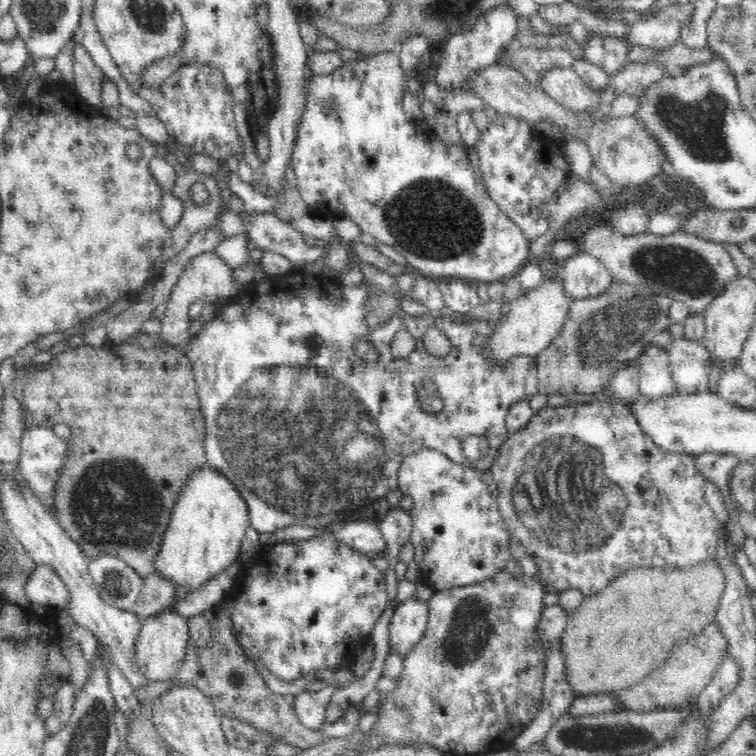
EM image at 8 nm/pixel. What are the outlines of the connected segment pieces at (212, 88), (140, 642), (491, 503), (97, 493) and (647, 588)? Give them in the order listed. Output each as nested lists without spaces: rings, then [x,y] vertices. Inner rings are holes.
[[[182,64],[160,87],[150,102],[153,113],[168,128],[178,142],[188,145],[194,152],[207,154],[223,162],[228,156],[242,159],[242,139],[238,135],[236,119],[232,108],[232,93],[224,75],[209,64]]]
[[[172,610],[159,612],[141,621],[134,646],[134,662],[147,680],[172,680],[179,673],[189,642],[189,625],[186,617]]]
[[[420,449],[412,454],[406,456],[406,460],[402,461],[399,465],[398,471],[398,486],[402,493],[405,495],[405,500],[408,504],[408,510],[412,517],[412,532],[409,540],[414,546],[414,561],[419,566],[421,576],[420,579],[425,584],[432,587],[434,590],[446,590],[454,587],[463,587],[466,585],[476,584],[478,581],[491,579],[497,572],[503,571],[506,566],[506,562],[512,558],[512,552],[510,552],[510,537],[507,526],[500,515],[499,507],[497,504],[498,485],[494,481],[494,477],[491,472],[480,471],[472,466],[464,466],[462,464],[454,463],[442,452],[432,449]]]
[[[135,333],[120,344],[107,340],[101,347],[87,344],[81,344],[77,347],[68,346],[65,351],[48,361],[48,364],[44,364],[40,370],[30,374],[30,378],[28,378],[26,386],[24,386],[22,404],[26,406],[26,412],[31,419],[40,426],[52,429],[57,424],[65,424],[70,427],[70,439],[66,441],[69,453],[63,464],[63,469],[59,472],[55,484],[56,492],[54,492],[53,514],[55,514],[57,522],[60,522],[64,532],[79,544],[82,552],[89,559],[104,556],[118,557],[143,577],[154,571],[154,560],[158,556],[164,532],[166,532],[166,528],[170,524],[170,516],[175,503],[180,497],[180,492],[187,483],[188,476],[197,468],[206,465],[204,448],[205,421],[196,394],[196,383],[191,362],[184,349],[162,341],[160,334],[150,335],[147,333]]]
[[[715,558],[696,564],[686,570],[658,570],[658,568],[629,568],[628,572],[615,576],[597,593],[584,597],[578,608],[570,614],[566,630],[560,638],[562,655],[566,657],[566,679],[576,696],[606,695],[612,691],[628,688],[641,683],[660,666],[660,662],[670,654],[674,644],[690,636],[694,637],[706,625],[715,622],[722,593],[725,591],[725,574]],[[694,604],[694,614],[690,622],[676,622],[678,612],[690,614]]]

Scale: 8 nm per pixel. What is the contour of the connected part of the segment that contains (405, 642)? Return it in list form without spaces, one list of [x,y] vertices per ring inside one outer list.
[[[415,598],[404,600],[395,608],[388,626],[391,651],[404,656],[422,640],[428,626],[428,611],[427,600]]]

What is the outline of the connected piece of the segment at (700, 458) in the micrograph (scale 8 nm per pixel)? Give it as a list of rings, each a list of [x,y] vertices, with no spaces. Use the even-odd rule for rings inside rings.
[[[705,452],[697,455],[690,455],[697,463],[698,472],[706,479],[710,479],[719,488],[725,490],[729,472],[742,460],[734,454]]]

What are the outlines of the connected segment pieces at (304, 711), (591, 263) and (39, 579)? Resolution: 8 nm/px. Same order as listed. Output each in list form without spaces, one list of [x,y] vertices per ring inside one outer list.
[[[324,684],[321,690],[309,692],[303,690],[301,693],[291,697],[291,703],[294,707],[296,717],[306,726],[306,728],[320,731],[322,723],[325,723],[326,707],[332,694],[337,691],[336,686]]]
[[[585,252],[564,260],[560,277],[564,292],[574,299],[602,294],[613,279],[613,275],[598,258]]]
[[[37,565],[24,589],[28,600],[34,603],[40,603],[57,611],[69,605],[69,588],[51,566]]]

